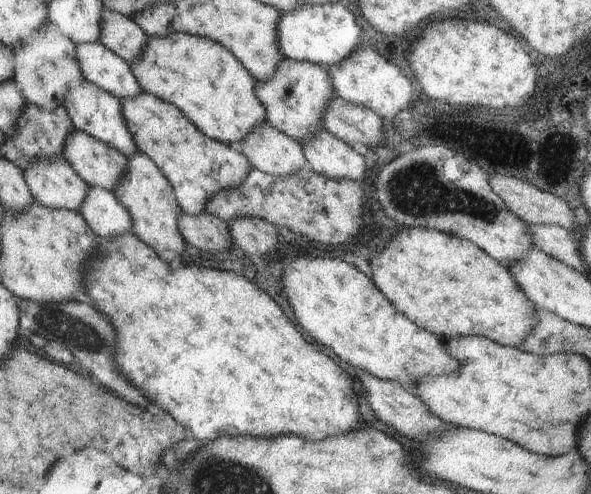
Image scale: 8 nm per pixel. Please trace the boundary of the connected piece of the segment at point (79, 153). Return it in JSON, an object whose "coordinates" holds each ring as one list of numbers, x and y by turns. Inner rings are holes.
{"coordinates":[[80,129,68,133,63,156,92,187,113,191,128,170,125,154]]}

